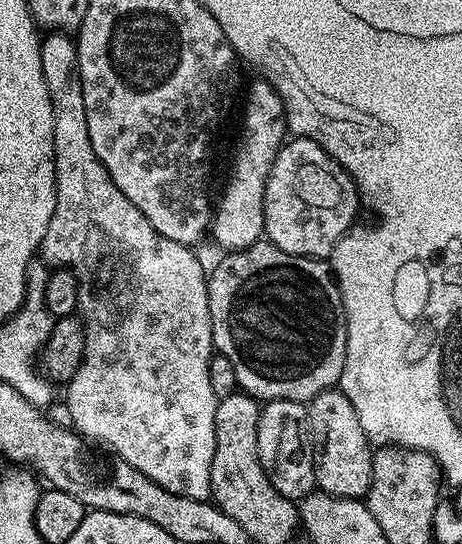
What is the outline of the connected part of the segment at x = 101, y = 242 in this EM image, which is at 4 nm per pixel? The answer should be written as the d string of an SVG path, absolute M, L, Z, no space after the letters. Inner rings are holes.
M65 32L46 33L44 37L41 38L41 63L43 64L43 80L47 80L47 96L51 96L51 112L53 113L53 139L55 140L55 212L51 216L51 224L47 224L47 234L43 236L39 254L50 267L64 268L71 271L73 275L77 277L77 310L79 311L81 325L85 327L85 351L83 352L83 360L79 364L79 372L75 372L73 379L64 387L65 406L69 409L70 420L73 421L73 423L71 423L72 429L80 434L82 439L88 440L90 443L98 442L99 445L106 446L106 448L109 449L106 451L112 452L118 458L127 460L127 464L131 464L131 468L143 472L143 476L155 480L155 484L159 484L165 488L167 492L173 492L179 496L187 496L188 498L208 499L210 497L209 489L211 488L211 464L215 460L215 412L217 411L219 399L215 396L215 392L211 392L211 376L209 375L209 362L213 358L215 347L213 345L213 329L211 328L211 312L209 311L209 284L207 281L206 267L201 267L200 260L189 251L192 249L190 249L186 243L167 240L167 236L163 236L157 232L151 224L151 220L147 220L147 216L143 216L143 212L139 212L139 208L135 208L135 204L131 204L131 200L127 200L127 196L123 196L123 192L119 192L119 188L111 180L107 168L103 168L99 156L95 156L95 148L91 148L91 132L87 132L87 108L83 105L83 84L79 76L76 41Z

